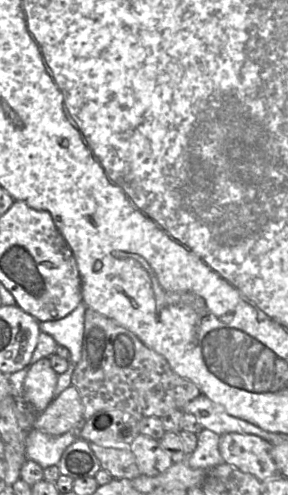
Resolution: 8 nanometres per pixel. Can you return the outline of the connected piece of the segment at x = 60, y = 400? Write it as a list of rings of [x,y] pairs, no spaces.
[[[73,385],[56,396],[49,406],[37,414],[34,428],[52,436],[78,431],[83,422],[83,403]]]

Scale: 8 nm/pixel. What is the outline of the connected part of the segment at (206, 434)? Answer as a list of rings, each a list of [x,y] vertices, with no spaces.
[[[203,428],[197,435],[198,442],[194,452],[187,455],[186,463],[193,469],[210,469],[225,463],[219,450],[220,436]]]

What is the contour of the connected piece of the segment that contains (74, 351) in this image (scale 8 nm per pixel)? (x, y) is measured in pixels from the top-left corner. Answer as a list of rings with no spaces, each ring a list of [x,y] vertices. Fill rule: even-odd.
[[[81,302],[62,319],[39,322],[41,332],[50,335],[58,345],[69,350],[73,364],[77,364],[81,359],[86,309],[87,306]]]

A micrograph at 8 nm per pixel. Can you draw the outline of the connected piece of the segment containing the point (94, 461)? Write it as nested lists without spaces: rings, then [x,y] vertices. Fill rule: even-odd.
[[[77,438],[63,452],[58,463],[61,475],[72,479],[94,477],[101,469],[100,462],[89,447],[89,443]]]

